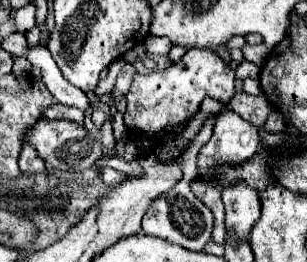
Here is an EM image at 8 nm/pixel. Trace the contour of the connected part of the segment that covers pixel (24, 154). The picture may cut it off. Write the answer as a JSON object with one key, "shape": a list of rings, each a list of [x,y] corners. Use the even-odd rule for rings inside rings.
{"shape":[[[28,144],[22,148],[18,164],[20,164],[20,170],[24,174],[38,174],[38,172],[46,170],[46,166],[42,164],[42,160],[38,160],[38,154],[34,152],[34,148],[28,148]]]}

